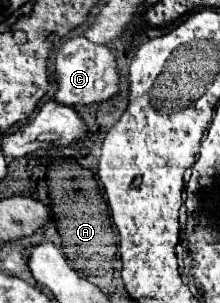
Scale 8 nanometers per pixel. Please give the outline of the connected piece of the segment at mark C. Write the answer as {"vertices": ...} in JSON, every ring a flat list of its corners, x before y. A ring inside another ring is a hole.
{"vertices":[[83,36,65,40,57,54,55,66,59,80,59,92,55,94,55,102,59,104,95,104,105,102,119,92,119,68,115,62,115,54,107,46,93,44]]}

